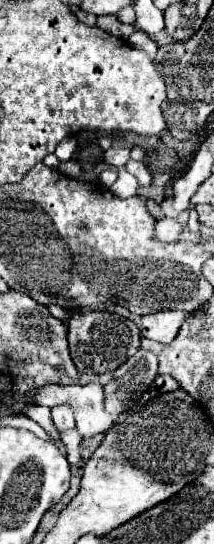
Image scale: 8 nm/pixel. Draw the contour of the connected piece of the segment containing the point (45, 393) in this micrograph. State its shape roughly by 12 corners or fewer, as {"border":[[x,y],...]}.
{"border":[[47,385],[27,393],[35,405],[69,403],[81,437],[113,426],[103,387]]}

